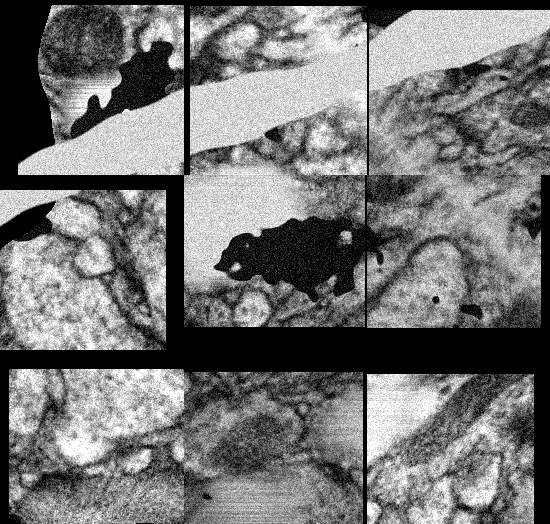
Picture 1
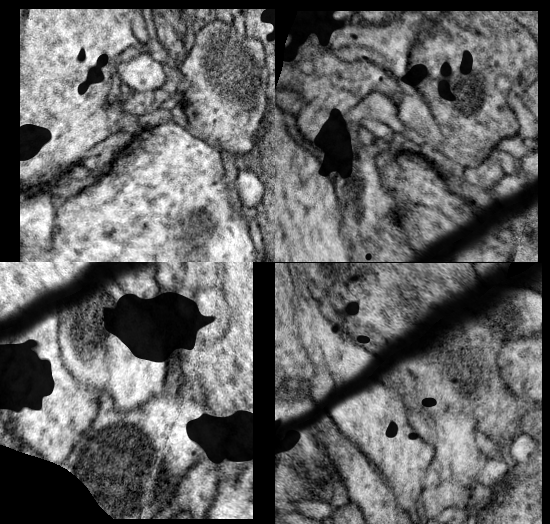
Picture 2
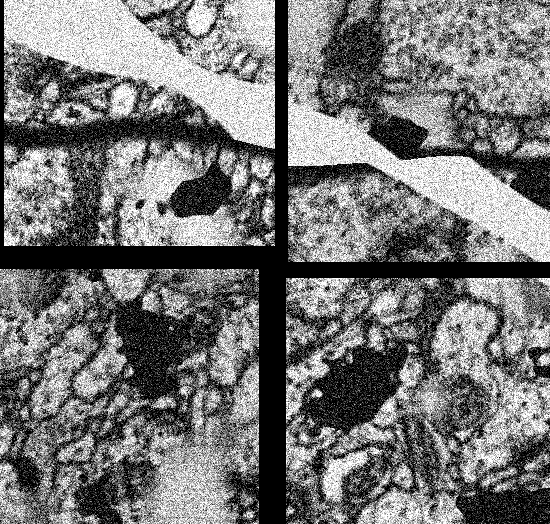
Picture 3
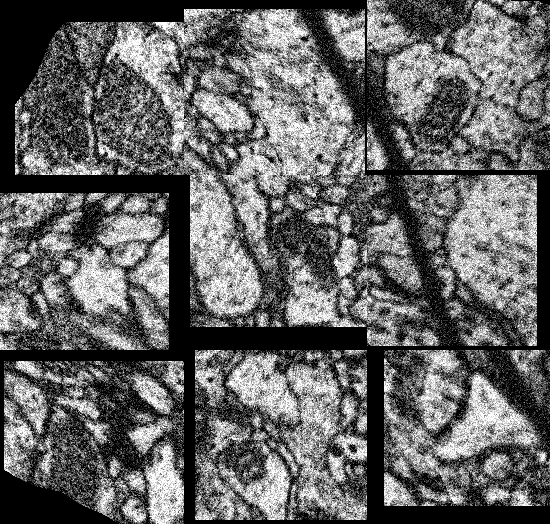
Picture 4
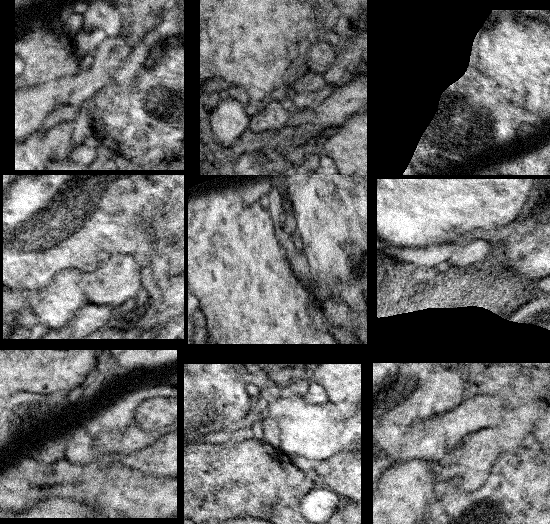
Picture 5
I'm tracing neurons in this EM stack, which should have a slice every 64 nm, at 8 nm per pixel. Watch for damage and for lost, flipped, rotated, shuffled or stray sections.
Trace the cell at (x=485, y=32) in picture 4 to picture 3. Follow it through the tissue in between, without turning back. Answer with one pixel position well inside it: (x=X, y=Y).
(x=526, y=410)

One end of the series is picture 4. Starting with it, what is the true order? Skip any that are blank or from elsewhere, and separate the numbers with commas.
4, 2, 1, 5, 3

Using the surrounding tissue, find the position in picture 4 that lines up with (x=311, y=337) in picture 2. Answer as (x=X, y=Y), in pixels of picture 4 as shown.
(x=282, y=407)

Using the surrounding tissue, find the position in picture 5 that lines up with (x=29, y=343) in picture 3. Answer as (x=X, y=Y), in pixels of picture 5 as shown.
(x=521, y=480)

